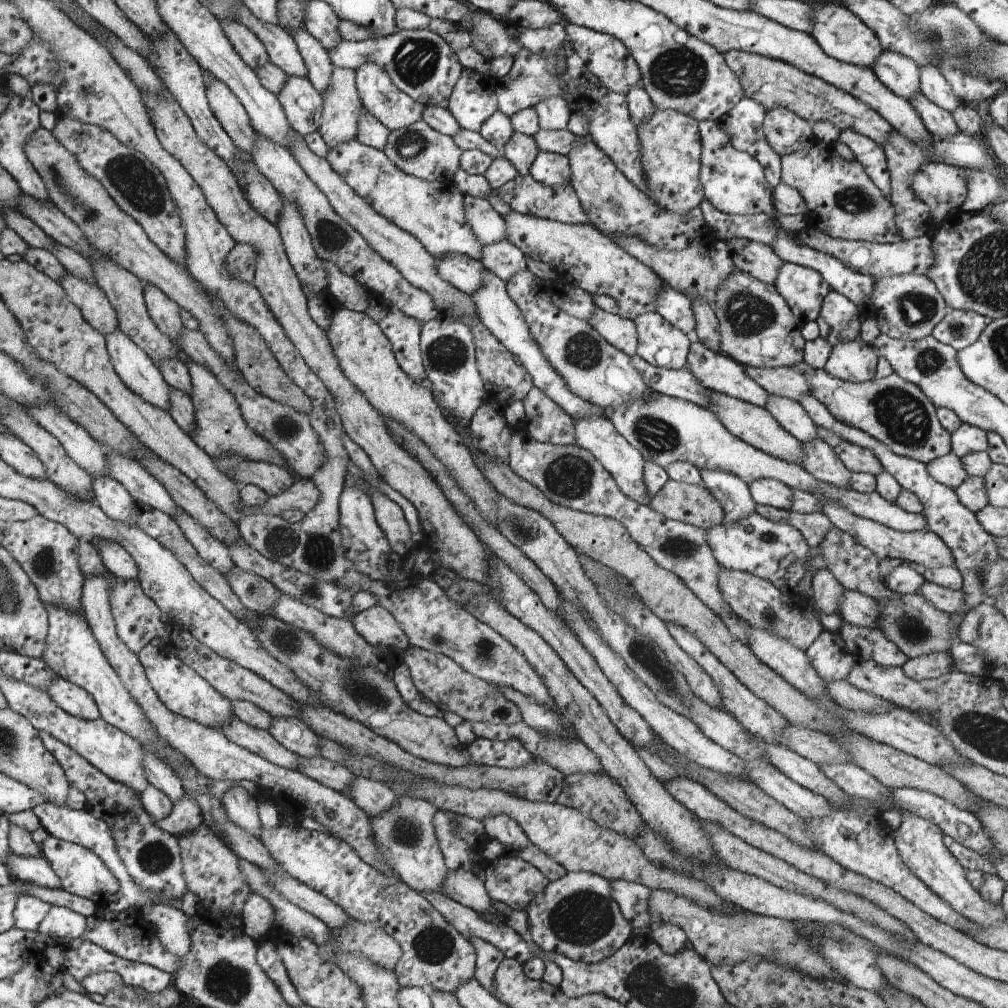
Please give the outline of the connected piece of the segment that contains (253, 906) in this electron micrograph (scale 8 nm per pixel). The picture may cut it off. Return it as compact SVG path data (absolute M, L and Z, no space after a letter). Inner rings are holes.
M256 893L250 894L246 900L243 917L240 919L245 933L257 941L259 938L265 938L268 930L275 924L276 912L268 898L262 898L262 895Z

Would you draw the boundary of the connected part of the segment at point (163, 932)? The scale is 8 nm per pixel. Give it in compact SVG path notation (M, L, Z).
M152 905L150 908L143 908L144 919L148 920L156 928L156 936L166 951L177 956L186 956L192 948L192 938L188 930L190 917L174 907Z

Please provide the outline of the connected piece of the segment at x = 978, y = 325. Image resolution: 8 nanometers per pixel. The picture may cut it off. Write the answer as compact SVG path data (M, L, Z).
M948 310L946 316L934 327L932 336L957 351L974 344L990 320L976 312Z

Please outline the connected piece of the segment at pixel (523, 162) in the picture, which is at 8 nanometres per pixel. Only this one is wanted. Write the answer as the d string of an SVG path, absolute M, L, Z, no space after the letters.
M514 132L513 138L506 143L503 154L514 164L520 175L526 176L530 172L530 167L536 162L540 149L533 135Z

